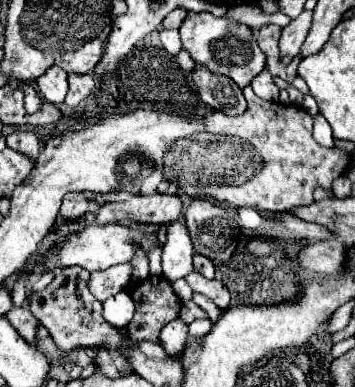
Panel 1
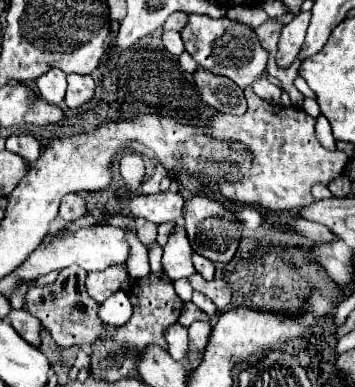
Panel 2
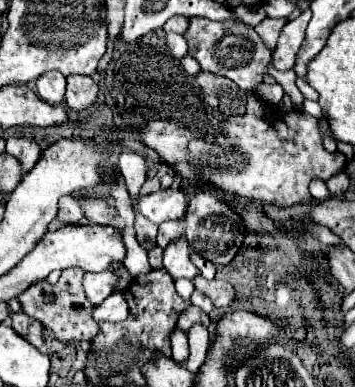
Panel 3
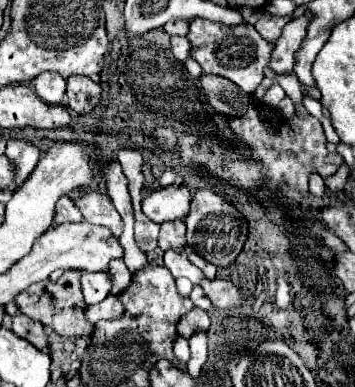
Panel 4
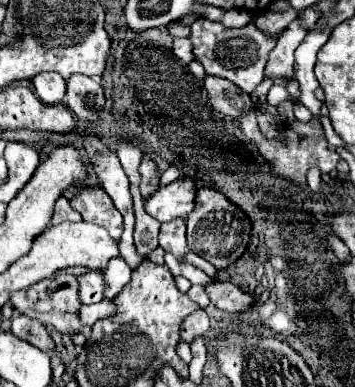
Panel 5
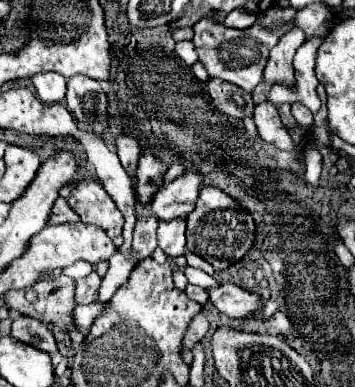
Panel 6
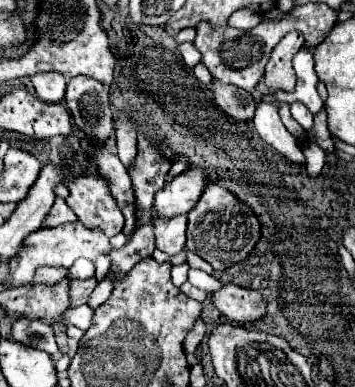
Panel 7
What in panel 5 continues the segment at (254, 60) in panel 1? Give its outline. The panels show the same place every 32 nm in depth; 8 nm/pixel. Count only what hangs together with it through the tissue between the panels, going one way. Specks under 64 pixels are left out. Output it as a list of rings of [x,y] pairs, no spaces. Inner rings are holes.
[[[198,18],[190,26],[190,42],[194,44],[192,54],[204,66],[206,74],[226,78],[240,86],[244,92],[252,92],[264,80],[264,66],[268,62],[268,54],[276,44],[276,38],[264,36],[254,24],[246,24],[244,28],[224,28],[220,22],[212,22],[206,18]]]

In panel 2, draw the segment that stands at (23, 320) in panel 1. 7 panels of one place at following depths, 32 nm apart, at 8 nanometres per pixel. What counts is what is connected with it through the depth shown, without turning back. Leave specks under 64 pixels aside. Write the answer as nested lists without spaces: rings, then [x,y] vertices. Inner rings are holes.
[[[26,308],[10,310],[8,320],[10,320],[10,324],[14,326],[14,330],[16,330],[28,344],[32,344],[32,346],[38,346],[38,344],[40,344],[38,332],[40,332],[42,326],[40,326],[40,322],[38,322],[34,316],[30,316],[30,312],[28,312]]]

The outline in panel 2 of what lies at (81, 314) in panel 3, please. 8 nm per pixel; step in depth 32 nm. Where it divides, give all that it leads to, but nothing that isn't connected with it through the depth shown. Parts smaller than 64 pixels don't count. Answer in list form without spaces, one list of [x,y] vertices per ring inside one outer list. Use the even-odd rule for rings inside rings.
[[[70,266],[70,268],[60,270],[56,282],[52,282],[44,288],[30,288],[26,294],[28,312],[40,320],[40,324],[52,334],[54,342],[62,348],[82,346],[82,344],[92,346],[106,332],[104,322],[98,316],[100,304],[96,304],[96,300],[92,300],[92,296],[88,296],[86,288],[84,288],[84,280],[86,280],[86,272],[82,268]]]

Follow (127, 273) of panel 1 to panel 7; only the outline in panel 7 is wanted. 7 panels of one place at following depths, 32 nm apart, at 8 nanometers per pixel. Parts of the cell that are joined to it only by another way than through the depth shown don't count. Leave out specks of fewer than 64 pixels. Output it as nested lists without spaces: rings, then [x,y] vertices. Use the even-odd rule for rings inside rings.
[[[96,276],[86,278],[86,280],[72,280],[72,290],[70,290],[70,304],[72,306],[80,306],[80,304],[88,304],[94,288],[98,286]]]

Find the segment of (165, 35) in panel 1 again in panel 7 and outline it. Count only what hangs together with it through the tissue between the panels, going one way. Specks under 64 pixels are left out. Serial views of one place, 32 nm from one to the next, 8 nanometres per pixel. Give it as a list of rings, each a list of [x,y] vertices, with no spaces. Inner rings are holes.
[[[188,42],[188,44],[178,44],[178,52],[182,54],[186,66],[190,66],[190,68],[200,62],[200,52],[194,48],[192,42]]]

